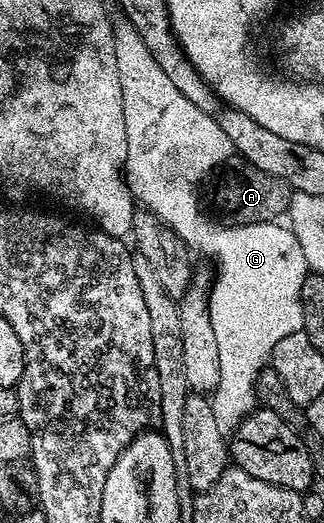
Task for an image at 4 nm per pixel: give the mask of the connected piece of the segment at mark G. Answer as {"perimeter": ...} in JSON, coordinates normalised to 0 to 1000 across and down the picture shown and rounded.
{"perimeter":[[[392,38],[370,42],[352,50],[352,82],[383,199],[383,245],[395,252],[383,338],[429,396],[475,396],[497,411],[497,424],[534,426],[586,463],[630,468],[657,480],[667,530],[642,560],[651,616],[676,665],[679,727],[676,738],[654,751],[648,778],[667,795],[667,818],[710,834],[762,792],[787,782],[796,715],[843,686],[852,658],[864,658],[877,642],[901,642],[901,635],[932,629],[932,545],[951,522],[938,480],[926,474],[926,459],[914,459],[883,428],[793,424],[775,428],[769,438],[682,440],[639,430],[636,423],[605,413],[593,344],[682,319],[725,293],[722,277],[704,260],[691,260],[691,245],[667,237],[654,220],[617,214],[617,207],[605,207],[605,199],[593,199],[593,191],[580,191],[568,176],[556,176],[556,168],[519,153],[519,145],[506,145],[506,130],[481,122],[469,99],[457,99],[457,84],[444,84],[410,44]]]}

